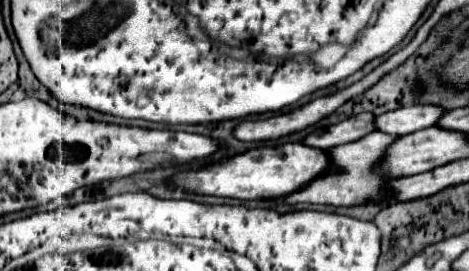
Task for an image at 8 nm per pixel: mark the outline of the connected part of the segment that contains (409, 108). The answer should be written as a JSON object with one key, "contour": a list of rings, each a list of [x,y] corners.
{"contour":[[[405,105],[383,115],[377,115],[377,131],[393,133],[393,135],[407,135],[425,127],[431,127],[439,121],[445,111],[431,105]]]}

